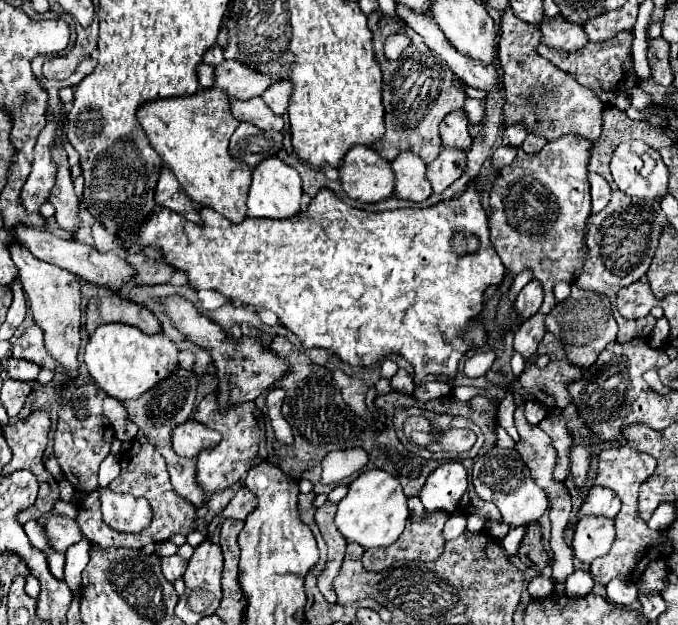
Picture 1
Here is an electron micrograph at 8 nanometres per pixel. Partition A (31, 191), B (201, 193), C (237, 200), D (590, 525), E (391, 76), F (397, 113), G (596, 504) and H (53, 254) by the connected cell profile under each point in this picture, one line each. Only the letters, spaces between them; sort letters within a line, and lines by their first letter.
A
B C
D
E F
G
H

